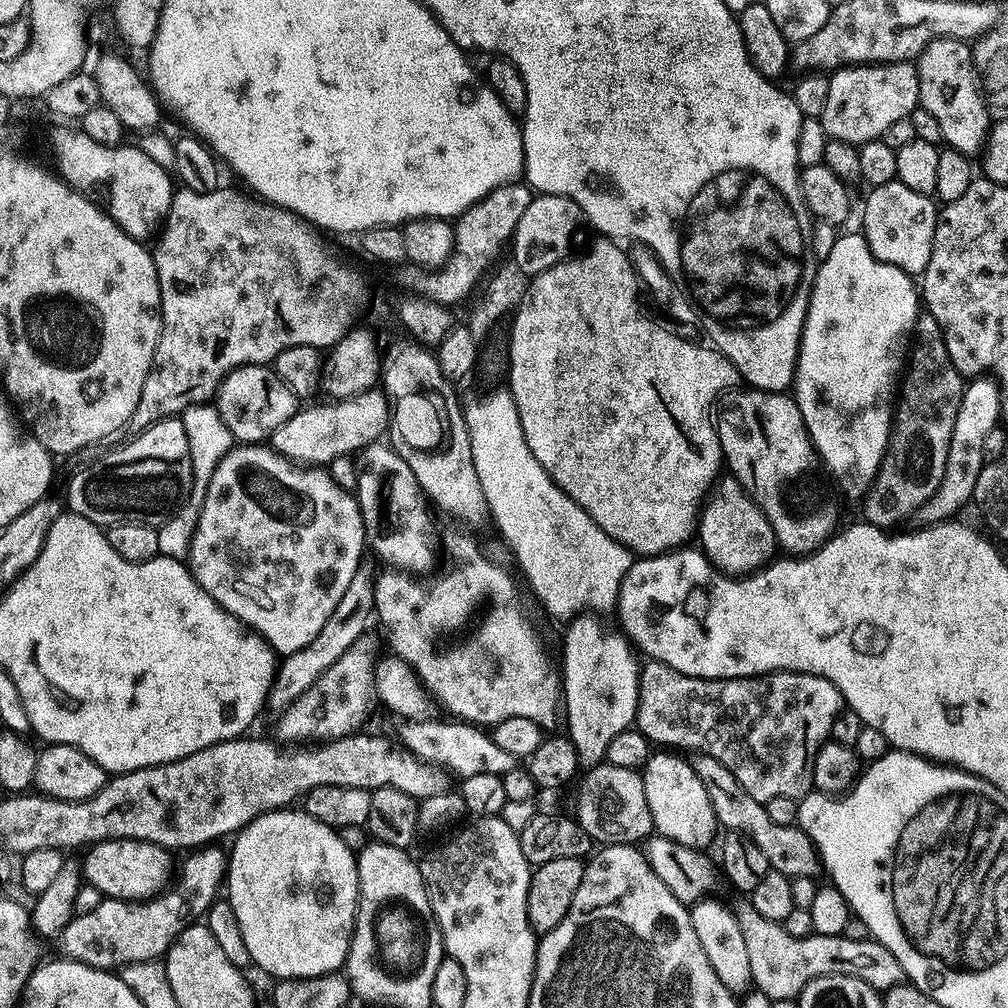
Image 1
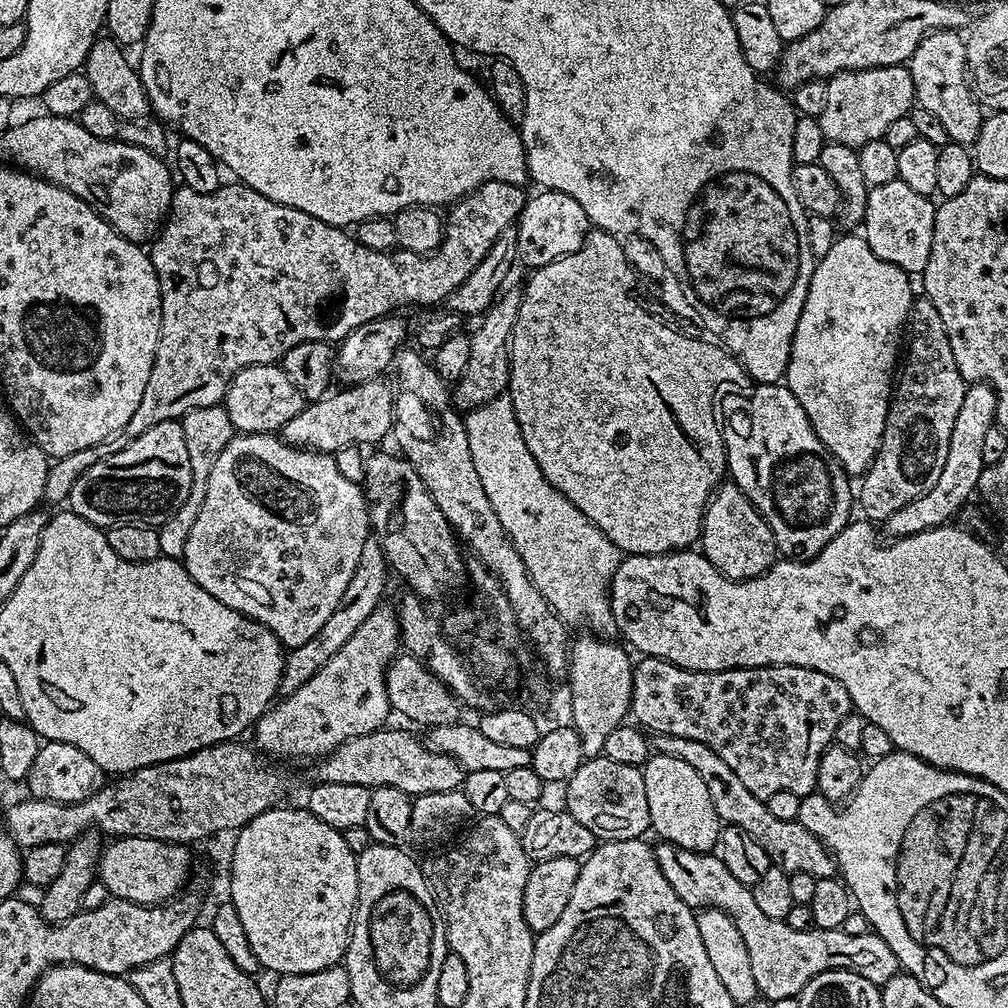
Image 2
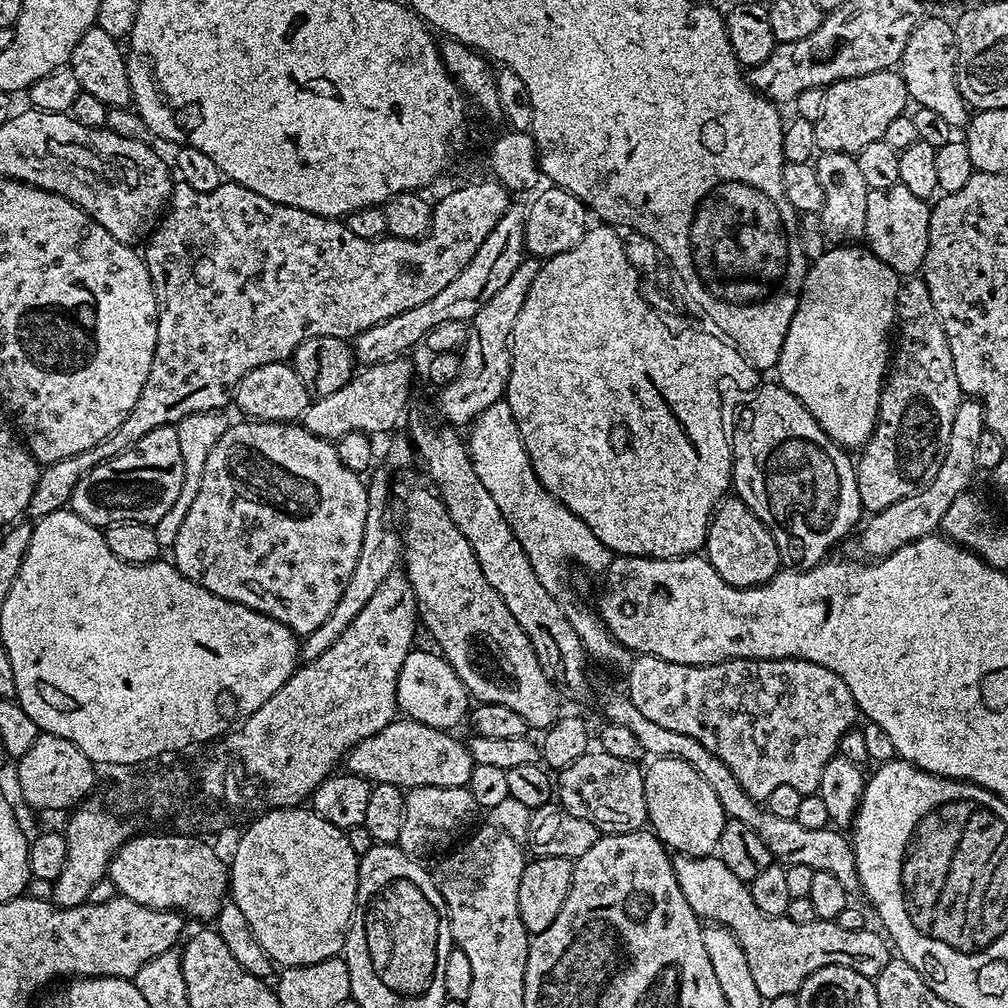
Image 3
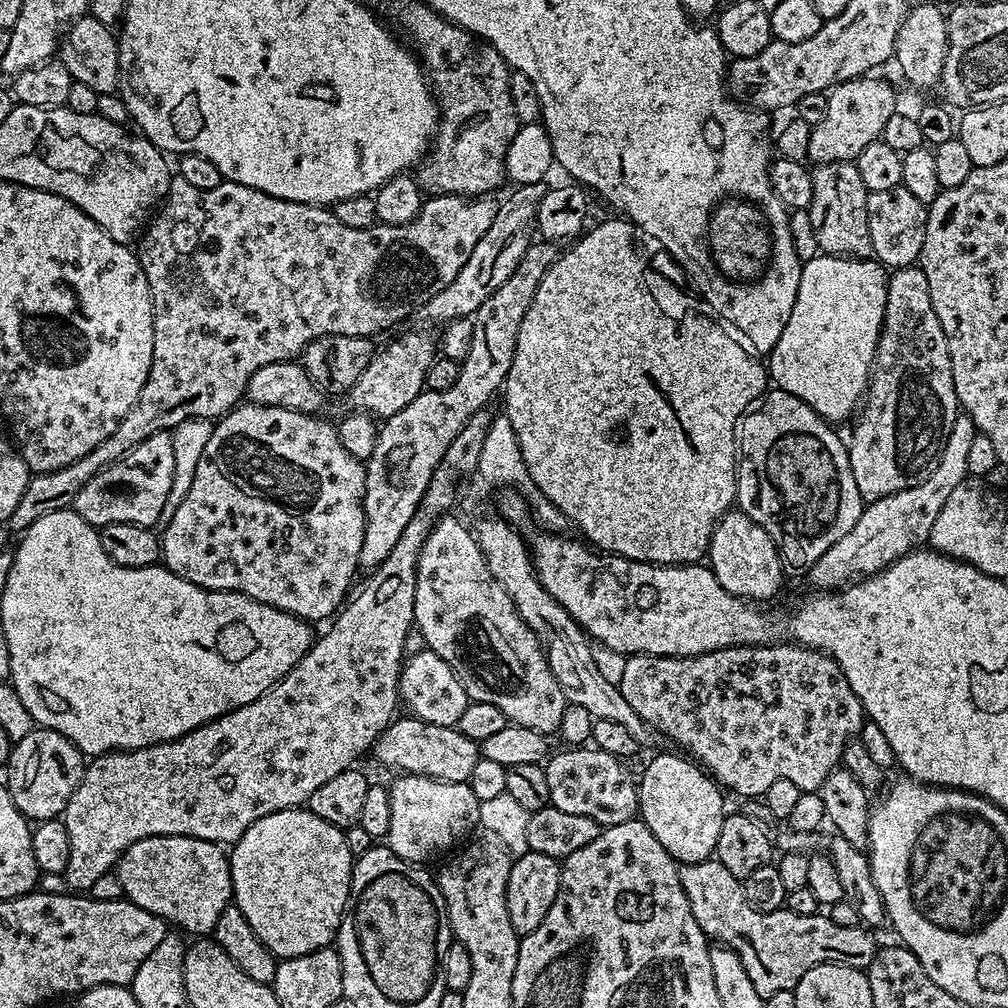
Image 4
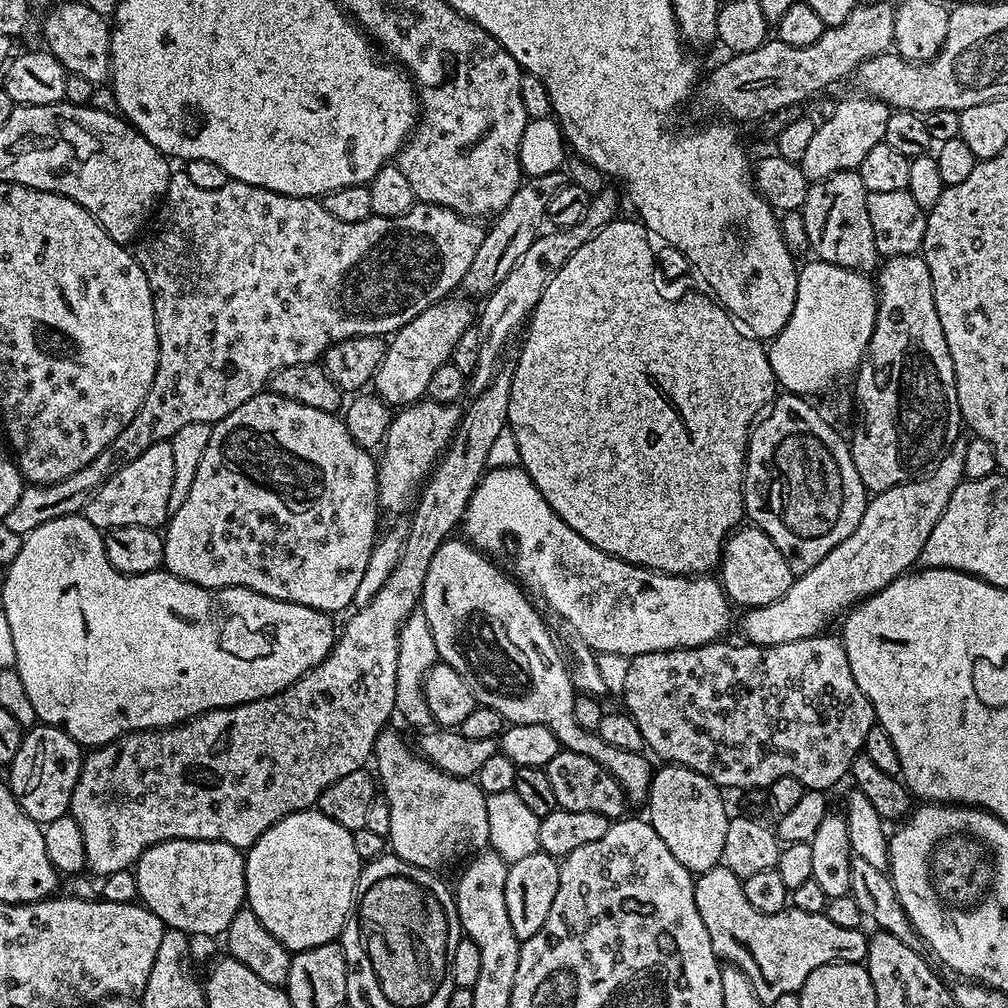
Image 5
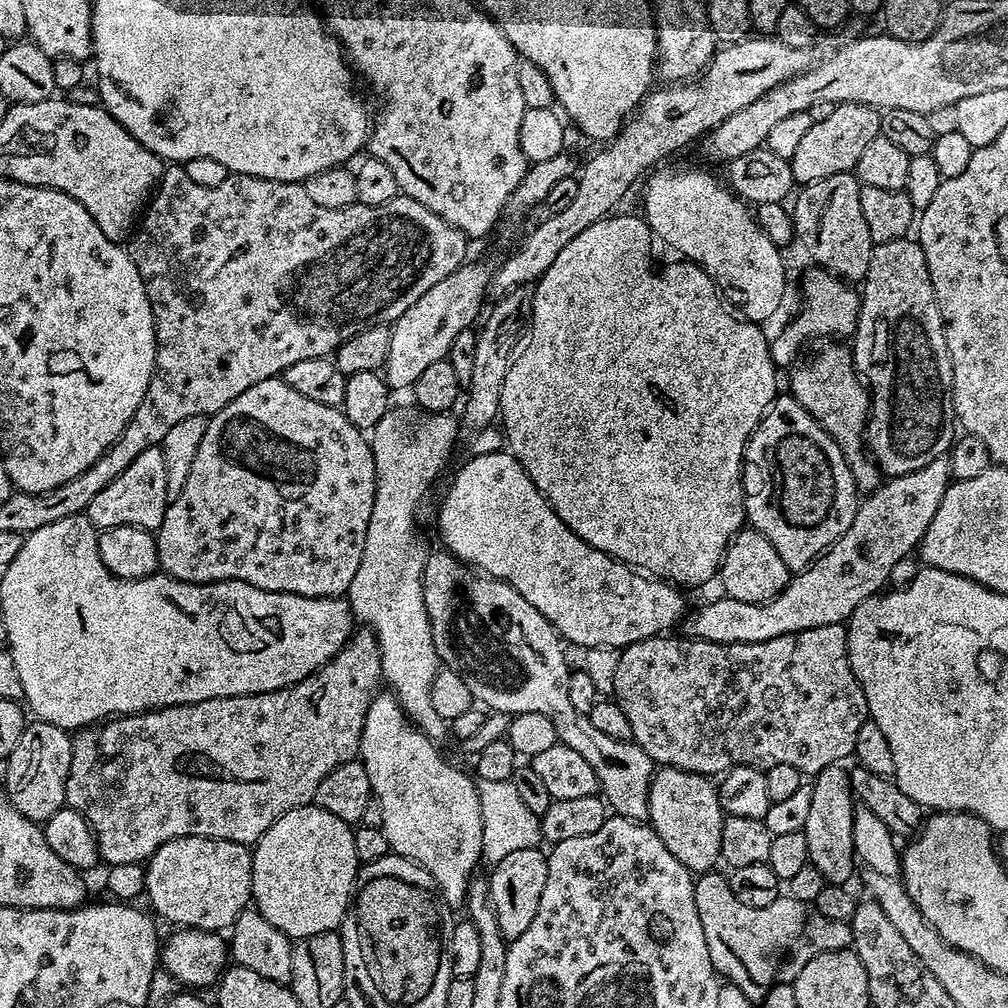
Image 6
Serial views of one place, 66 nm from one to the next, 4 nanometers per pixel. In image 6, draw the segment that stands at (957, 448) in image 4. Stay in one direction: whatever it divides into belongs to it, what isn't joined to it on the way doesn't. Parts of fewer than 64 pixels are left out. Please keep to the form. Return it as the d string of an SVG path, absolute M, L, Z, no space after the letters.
M944 458L930 462L917 472L891 477L887 483L859 501L856 517L850 530L846 530L842 538L835 540L832 547L812 567L793 575L788 585L773 600L766 604L738 602L731 598L712 600L705 608L700 608L693 614L692 621L690 616L687 621L687 624L689 623L687 635L715 644L753 644L777 640L780 636L794 636L797 632L806 632L820 626L844 624L851 620L854 610L858 610L858 606L873 599L885 587L883 584L891 578L892 571L911 552L913 555L919 549L920 541L923 540L930 522L934 522L934 514L938 514L938 506L942 506L942 498L951 480L952 471L947 459Z

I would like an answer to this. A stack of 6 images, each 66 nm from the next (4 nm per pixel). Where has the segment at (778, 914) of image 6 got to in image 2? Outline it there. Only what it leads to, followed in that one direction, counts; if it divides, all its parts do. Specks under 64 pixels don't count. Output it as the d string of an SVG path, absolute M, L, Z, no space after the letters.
M667 842L657 843L654 851L657 866L662 870L662 874L666 874L666 882L674 886L674 894L678 894L680 900L685 900L688 907L693 910L706 908L722 910L734 922L734 926L738 926L738 934L742 934L742 942L746 942L746 951L750 953L750 966L754 969L757 993L769 1002L778 998L799 997L803 988L820 972L820 964L824 964L824 956L828 956L828 952L820 948L820 940L816 940L816 936L824 936L824 928L813 926L807 930L790 930L787 920L766 918L766 914L762 914L762 909L754 903L751 887L738 882L738 878L734 878L734 874L726 870L719 855L686 850L682 846Z

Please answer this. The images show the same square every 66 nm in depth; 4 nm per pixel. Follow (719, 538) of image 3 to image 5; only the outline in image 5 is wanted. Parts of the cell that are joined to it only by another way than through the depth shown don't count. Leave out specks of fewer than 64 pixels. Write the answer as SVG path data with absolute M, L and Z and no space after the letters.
M755 526L744 527L737 527L728 537L718 565L718 579L729 601L733 605L741 604L741 609L747 610L778 602L778 598L790 590L794 574L786 558L782 558L782 550L770 542L763 530Z

